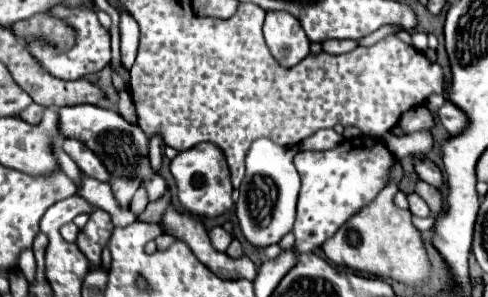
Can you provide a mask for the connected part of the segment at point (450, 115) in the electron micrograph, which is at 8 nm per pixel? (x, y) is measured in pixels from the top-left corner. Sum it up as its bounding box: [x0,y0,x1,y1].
[438,102,466,134]

